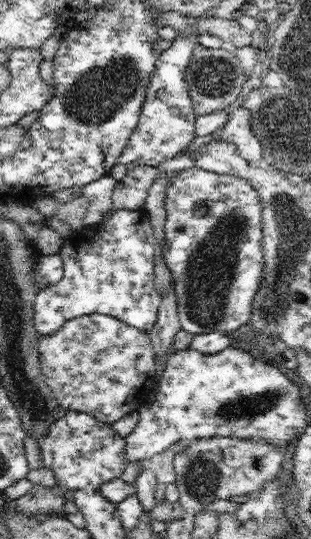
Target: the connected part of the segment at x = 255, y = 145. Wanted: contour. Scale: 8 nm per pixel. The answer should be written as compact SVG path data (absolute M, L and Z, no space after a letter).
M241 105L236 107L232 116L219 132L220 139L234 144L236 151L247 162L259 162L262 158L262 144L251 130L251 113Z

